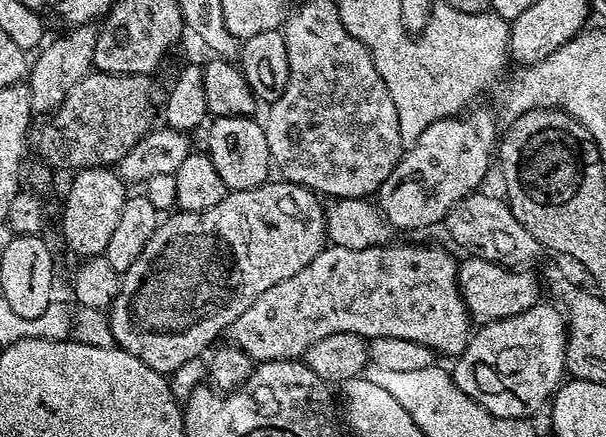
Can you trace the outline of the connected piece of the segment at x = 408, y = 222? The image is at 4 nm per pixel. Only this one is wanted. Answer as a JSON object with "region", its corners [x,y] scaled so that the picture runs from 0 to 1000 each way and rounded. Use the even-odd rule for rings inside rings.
{"region":[[[785,245],[705,286],[705,295],[698,295],[698,304],[691,304],[691,314],[673,330],[675,348],[670,355],[667,348],[657,362],[645,405],[632,414],[619,449],[619,474],[644,522],[657,519],[662,529],[688,529],[693,519],[713,522],[749,467],[792,430],[787,426],[799,414],[800,398],[810,391],[810,348],[823,318],[823,291],[820,300],[820,281],[804,247]]]}

